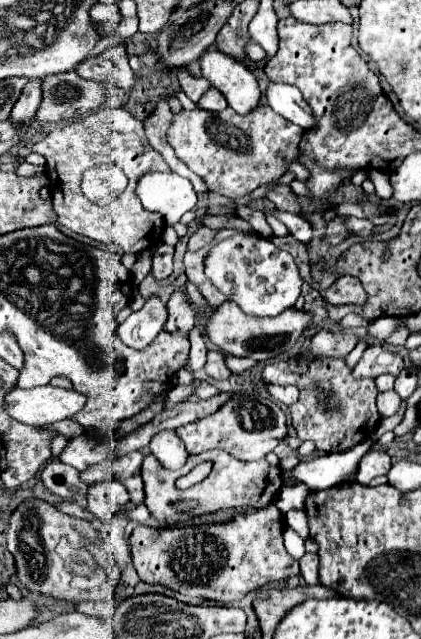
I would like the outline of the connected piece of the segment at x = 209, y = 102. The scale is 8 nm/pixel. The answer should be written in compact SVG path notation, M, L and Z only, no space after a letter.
M208 88L208 92L202 94L198 106L200 106L200 108L206 108L206 110L210 110L210 112L220 112L222 108L228 106L228 102L226 102L226 98L222 96L222 92L218 92L216 88Z

